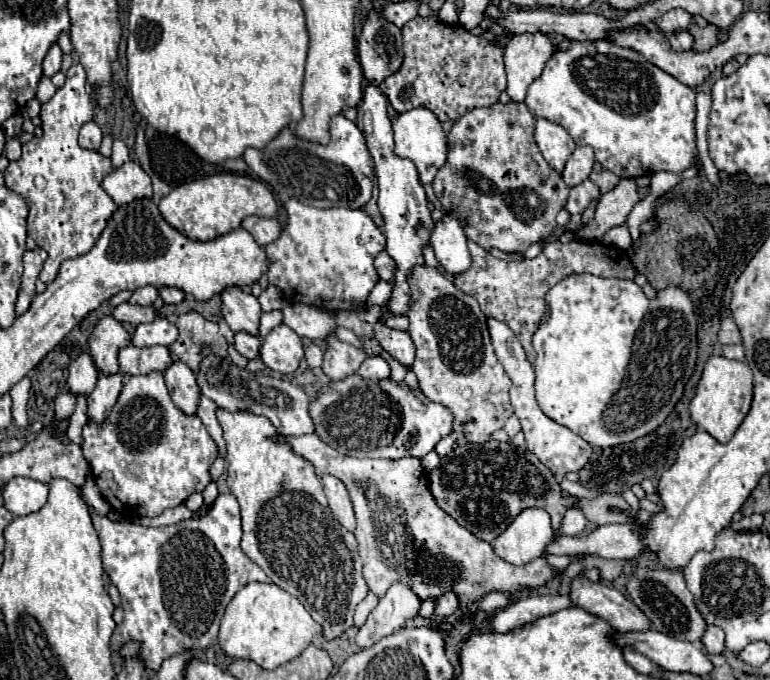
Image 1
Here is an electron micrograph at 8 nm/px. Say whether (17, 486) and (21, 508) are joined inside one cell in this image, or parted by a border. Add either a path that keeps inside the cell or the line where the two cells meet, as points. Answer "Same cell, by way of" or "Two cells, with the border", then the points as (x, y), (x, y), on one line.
Same cell, by way of (19, 497)

